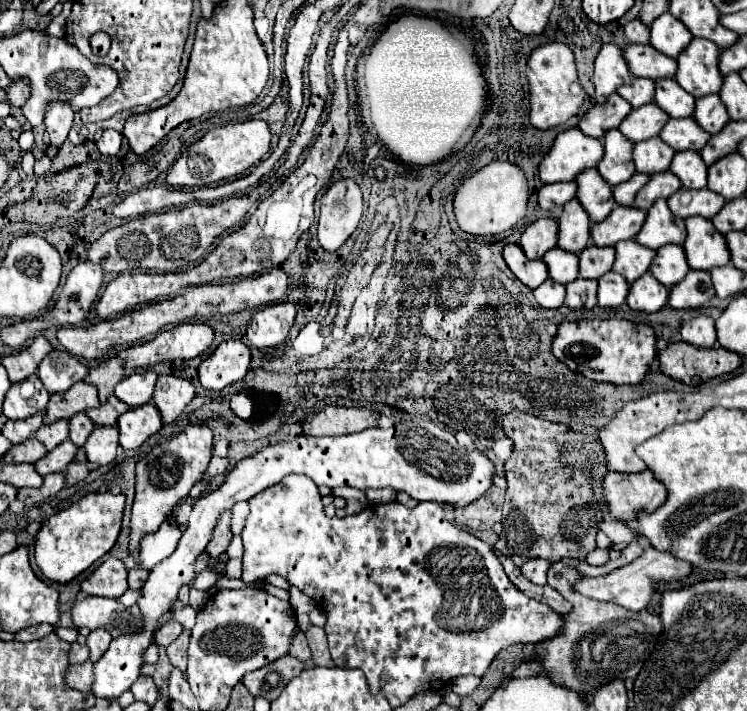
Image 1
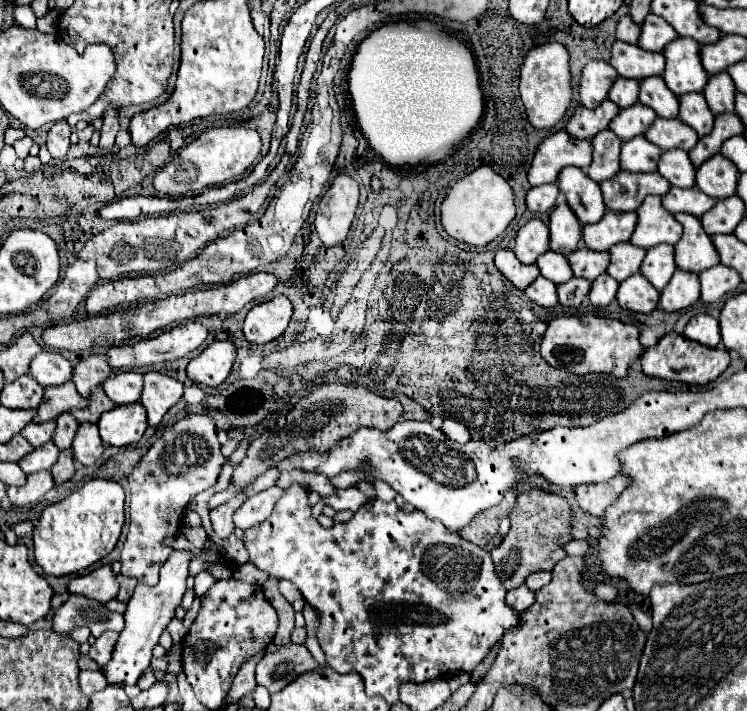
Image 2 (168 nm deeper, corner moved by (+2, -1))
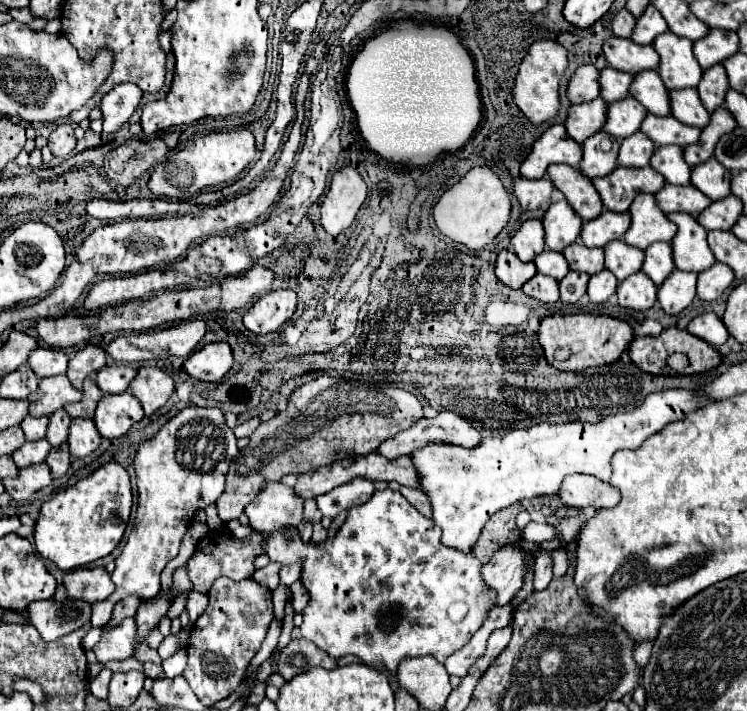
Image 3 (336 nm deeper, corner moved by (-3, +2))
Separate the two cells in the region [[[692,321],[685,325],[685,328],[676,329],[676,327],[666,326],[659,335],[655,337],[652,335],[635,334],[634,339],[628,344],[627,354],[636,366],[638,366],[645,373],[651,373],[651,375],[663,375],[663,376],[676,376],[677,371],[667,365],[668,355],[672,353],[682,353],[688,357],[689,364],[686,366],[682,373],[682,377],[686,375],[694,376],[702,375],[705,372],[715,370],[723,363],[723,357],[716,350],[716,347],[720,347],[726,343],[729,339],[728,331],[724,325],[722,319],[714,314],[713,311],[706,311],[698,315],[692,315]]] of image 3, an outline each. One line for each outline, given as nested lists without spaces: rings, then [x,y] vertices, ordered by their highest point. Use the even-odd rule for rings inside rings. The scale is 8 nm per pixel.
[[[708,310],[698,315],[692,315],[692,318],[692,321],[688,325],[685,325],[685,329],[691,335],[702,339],[702,341],[706,341],[706,343],[715,348],[720,347],[728,341],[729,334],[726,326],[722,319],[714,314],[713,311]]]
[[[666,326],[666,328],[655,337],[652,337],[652,335],[642,337],[642,335],[635,334],[634,339],[628,344],[627,350],[630,360],[632,360],[642,371],[651,373],[651,375],[663,376],[677,375],[677,371],[669,367],[666,361],[668,355],[672,355],[672,353],[682,353],[688,357],[689,364],[684,369],[682,377],[692,375],[692,373],[695,373],[694,376],[702,375],[705,372],[715,370],[715,368],[719,367],[724,361],[715,347],[706,343],[706,341],[702,341],[702,339],[698,339],[698,337],[691,335],[684,327],[682,327],[682,329],[676,329],[676,327],[670,329],[670,326]]]

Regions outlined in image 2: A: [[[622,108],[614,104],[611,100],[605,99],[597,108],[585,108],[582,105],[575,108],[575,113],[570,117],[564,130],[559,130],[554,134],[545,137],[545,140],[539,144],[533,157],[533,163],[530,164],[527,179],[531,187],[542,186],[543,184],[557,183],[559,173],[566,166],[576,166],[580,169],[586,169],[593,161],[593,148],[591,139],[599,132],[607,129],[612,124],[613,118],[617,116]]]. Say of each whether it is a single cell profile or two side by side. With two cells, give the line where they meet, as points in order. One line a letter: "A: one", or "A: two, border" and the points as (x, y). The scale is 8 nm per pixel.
A: two, border (564, 130), (574, 137), (586, 138), (589, 141)

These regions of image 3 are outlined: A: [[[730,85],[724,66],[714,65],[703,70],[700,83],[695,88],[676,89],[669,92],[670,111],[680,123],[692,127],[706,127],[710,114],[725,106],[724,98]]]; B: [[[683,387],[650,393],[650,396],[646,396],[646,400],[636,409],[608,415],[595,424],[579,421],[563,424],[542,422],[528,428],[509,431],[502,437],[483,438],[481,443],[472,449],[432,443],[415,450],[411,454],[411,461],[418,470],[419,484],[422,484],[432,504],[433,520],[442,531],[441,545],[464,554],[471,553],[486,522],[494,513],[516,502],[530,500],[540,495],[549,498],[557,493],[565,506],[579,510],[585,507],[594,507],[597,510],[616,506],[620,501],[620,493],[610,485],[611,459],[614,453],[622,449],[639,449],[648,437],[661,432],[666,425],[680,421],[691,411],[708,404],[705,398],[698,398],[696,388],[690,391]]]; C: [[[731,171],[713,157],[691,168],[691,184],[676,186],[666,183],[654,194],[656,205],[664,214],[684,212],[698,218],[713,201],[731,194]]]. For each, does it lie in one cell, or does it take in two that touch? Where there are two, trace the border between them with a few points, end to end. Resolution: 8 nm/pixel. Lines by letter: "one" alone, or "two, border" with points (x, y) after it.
A: two, border (696, 88), (701, 104), (710, 113)
B: two, border (609, 482), (585, 473), (570, 474), (559, 484), (557, 494)
C: two, border (691, 184), (705, 194), (712, 202)

